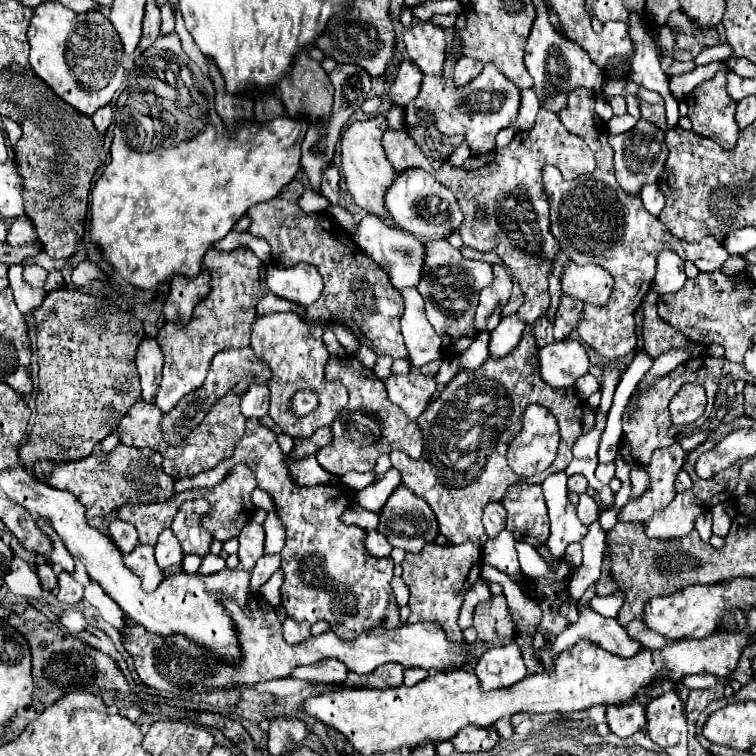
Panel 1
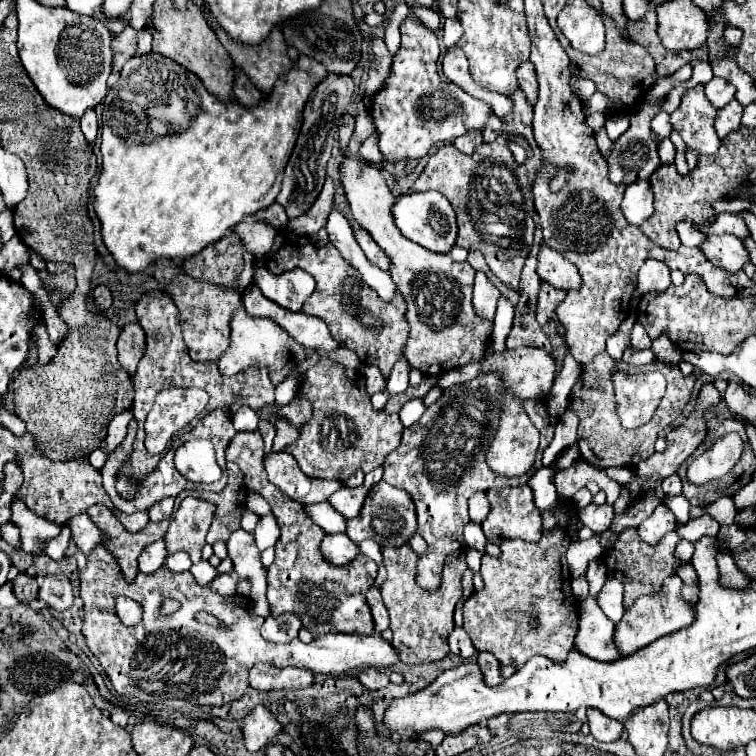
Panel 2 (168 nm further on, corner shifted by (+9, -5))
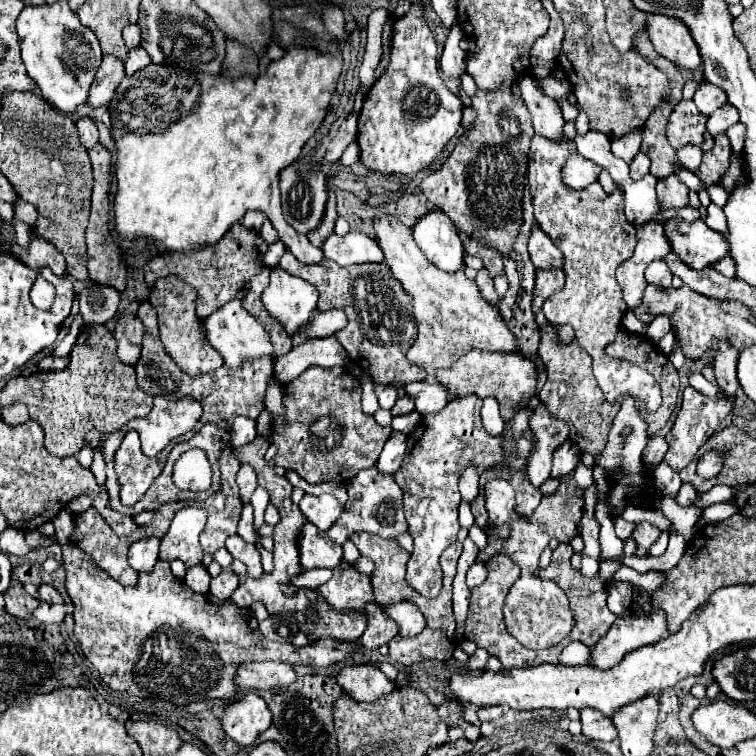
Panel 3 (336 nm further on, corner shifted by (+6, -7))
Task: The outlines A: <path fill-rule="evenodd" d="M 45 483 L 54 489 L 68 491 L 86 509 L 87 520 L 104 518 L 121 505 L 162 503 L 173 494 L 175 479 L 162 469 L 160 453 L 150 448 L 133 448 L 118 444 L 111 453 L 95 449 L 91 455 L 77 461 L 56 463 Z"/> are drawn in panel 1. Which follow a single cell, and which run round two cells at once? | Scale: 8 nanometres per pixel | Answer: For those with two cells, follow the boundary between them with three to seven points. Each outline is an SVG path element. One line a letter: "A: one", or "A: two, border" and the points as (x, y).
A: one

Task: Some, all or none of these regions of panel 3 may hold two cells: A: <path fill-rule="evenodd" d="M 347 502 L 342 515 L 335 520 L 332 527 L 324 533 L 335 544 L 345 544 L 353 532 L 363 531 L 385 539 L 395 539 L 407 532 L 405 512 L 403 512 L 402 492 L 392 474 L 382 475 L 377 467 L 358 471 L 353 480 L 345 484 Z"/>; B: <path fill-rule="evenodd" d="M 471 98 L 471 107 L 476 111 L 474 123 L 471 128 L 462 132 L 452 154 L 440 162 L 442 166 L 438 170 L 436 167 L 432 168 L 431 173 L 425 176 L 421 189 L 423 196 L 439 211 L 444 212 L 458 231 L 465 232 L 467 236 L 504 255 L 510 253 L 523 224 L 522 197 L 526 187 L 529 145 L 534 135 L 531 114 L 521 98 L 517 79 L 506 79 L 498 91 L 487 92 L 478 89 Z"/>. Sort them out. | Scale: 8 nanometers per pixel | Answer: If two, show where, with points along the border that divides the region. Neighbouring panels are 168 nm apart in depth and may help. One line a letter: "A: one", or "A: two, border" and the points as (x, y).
A: one
B: one

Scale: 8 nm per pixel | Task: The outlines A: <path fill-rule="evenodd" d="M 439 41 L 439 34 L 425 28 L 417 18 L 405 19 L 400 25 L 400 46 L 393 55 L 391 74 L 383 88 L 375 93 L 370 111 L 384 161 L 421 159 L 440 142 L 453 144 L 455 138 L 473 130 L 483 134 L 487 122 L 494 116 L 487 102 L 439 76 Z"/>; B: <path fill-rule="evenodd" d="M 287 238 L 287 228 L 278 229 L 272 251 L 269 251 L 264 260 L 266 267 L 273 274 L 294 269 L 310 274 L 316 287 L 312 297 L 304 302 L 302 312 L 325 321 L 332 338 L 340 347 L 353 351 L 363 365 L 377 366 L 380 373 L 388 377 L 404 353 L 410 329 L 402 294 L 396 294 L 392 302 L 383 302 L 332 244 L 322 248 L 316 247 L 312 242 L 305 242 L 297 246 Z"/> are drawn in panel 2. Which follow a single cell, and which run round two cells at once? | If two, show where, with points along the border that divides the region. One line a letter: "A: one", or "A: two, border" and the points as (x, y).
A: one
B: one

